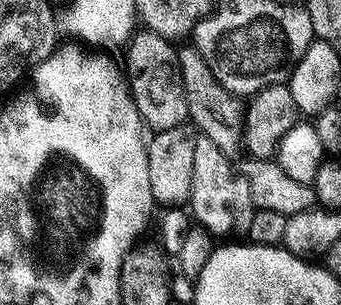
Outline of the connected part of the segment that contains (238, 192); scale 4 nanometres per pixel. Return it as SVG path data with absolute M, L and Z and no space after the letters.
M204 135L197 137L188 208L193 219L214 238L228 235L237 226L238 216L244 215L246 208L254 208L248 182L236 171L235 165L234 168L230 165L230 161L231 157L222 152L210 138Z

